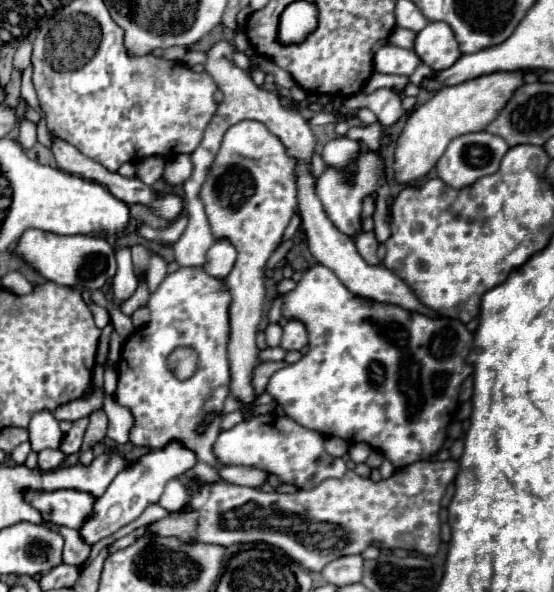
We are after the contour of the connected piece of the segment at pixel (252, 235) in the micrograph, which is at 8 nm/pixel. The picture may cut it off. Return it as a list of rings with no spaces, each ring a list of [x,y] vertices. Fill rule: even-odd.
[[[243,120],[225,132],[221,148],[199,192],[215,240],[227,240],[237,250],[235,266],[225,280],[231,294],[229,366],[231,394],[245,404],[255,400],[251,376],[253,368],[259,364],[255,336],[265,302],[265,264],[283,242],[283,232],[297,208],[295,168],[297,160],[287,154],[285,144],[281,144],[265,124]]]

